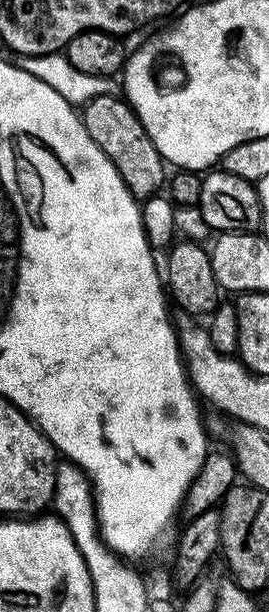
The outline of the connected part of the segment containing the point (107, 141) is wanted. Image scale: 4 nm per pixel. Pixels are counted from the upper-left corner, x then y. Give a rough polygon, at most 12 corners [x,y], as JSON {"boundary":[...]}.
{"boundary":[[111,93],[81,108],[88,137],[134,198],[168,167],[134,108]]}

